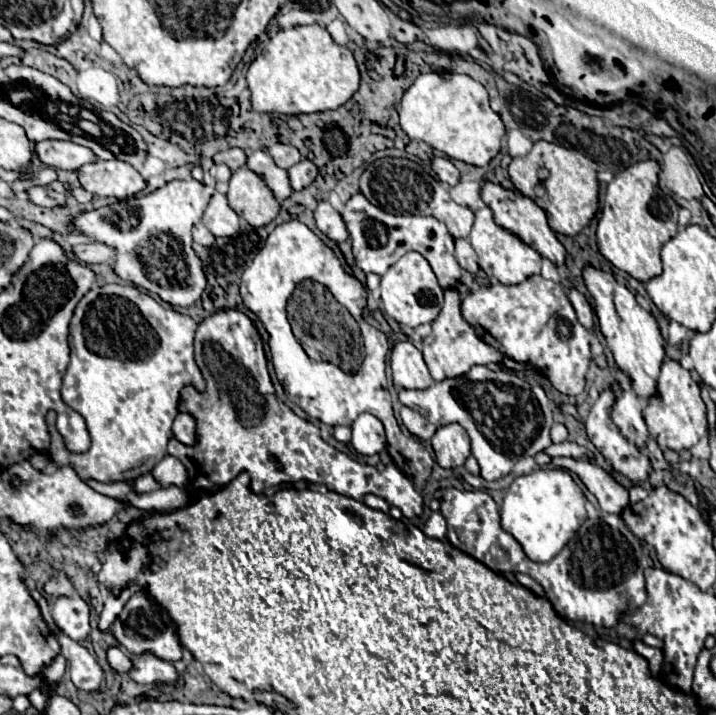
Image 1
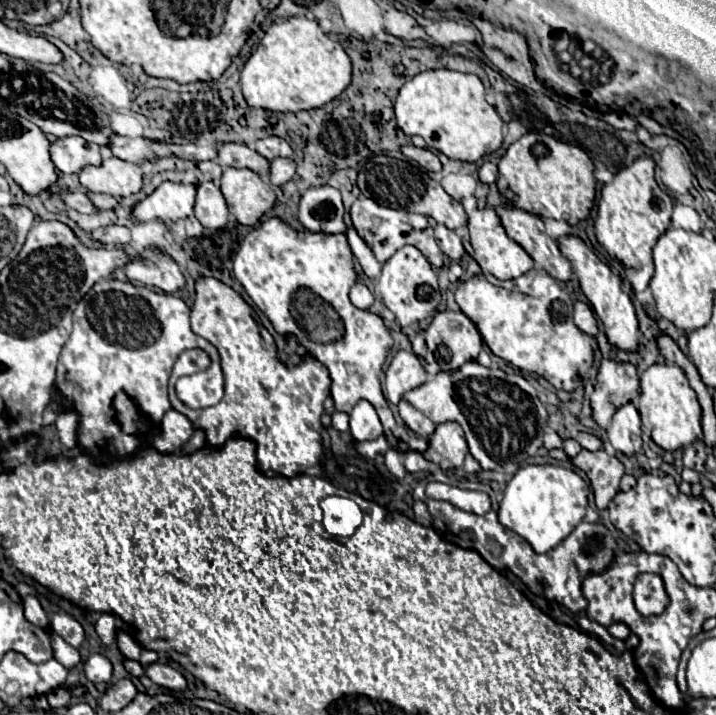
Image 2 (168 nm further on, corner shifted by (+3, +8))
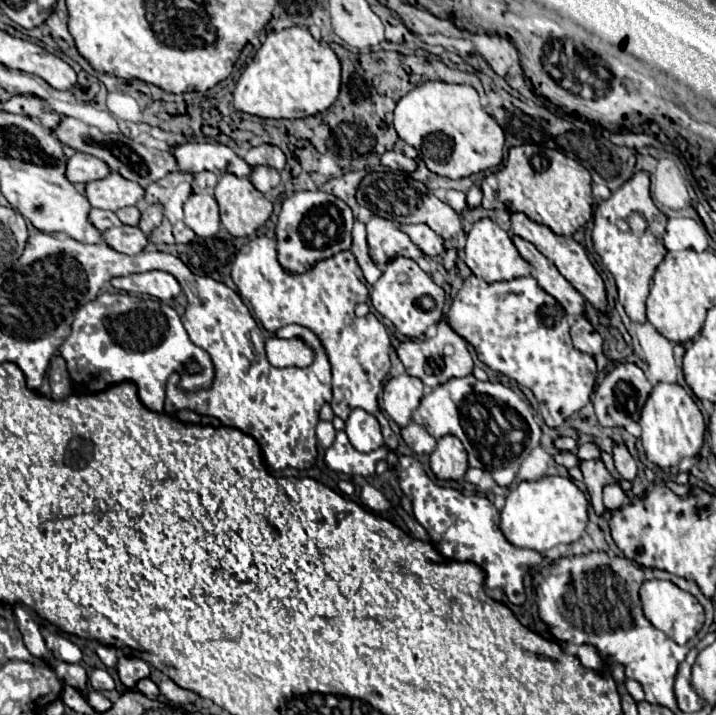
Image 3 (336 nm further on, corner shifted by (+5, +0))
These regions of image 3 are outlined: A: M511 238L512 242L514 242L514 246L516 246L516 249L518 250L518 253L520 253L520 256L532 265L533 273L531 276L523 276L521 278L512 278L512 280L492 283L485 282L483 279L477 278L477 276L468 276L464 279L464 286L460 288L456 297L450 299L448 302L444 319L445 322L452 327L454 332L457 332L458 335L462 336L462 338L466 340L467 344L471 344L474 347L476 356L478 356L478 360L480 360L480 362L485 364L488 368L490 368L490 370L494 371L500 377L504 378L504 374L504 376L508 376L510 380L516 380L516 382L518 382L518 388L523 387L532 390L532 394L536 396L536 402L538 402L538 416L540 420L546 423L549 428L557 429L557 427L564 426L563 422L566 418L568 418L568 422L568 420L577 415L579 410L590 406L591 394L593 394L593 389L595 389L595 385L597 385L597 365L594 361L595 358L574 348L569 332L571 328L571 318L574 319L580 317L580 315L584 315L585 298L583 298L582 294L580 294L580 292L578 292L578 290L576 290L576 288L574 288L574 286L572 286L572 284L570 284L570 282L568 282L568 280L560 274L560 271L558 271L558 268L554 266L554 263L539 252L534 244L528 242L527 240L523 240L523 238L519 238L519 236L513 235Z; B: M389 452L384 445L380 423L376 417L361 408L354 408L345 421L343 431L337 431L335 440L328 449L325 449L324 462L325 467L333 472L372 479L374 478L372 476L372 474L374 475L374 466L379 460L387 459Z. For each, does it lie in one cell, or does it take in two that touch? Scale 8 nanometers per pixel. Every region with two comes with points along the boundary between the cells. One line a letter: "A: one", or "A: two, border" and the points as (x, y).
A: two, border (532, 274), (537, 283), (559, 303), (570, 318)
B: two, border (342, 431), (359, 451), (371, 451), (383, 445)

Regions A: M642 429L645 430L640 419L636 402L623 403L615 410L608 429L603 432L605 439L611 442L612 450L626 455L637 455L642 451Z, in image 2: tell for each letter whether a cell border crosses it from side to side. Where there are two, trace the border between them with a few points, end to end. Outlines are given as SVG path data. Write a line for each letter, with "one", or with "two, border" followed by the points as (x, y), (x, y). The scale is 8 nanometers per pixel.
A: one

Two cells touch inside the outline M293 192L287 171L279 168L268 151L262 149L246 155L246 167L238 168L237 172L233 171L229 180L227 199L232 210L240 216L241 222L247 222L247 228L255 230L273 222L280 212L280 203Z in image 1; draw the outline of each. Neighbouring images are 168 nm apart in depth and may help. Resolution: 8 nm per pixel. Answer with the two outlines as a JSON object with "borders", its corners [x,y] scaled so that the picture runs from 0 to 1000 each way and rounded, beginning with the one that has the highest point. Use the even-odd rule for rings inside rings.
{"borders":[[[[373,210],[344,217],[344,234],[370,253],[390,284],[395,284],[409,271],[401,239],[384,229]]],[[[345,234],[332,235],[320,252],[318,285],[351,322],[381,310],[391,297],[391,284],[370,253]]]]}

